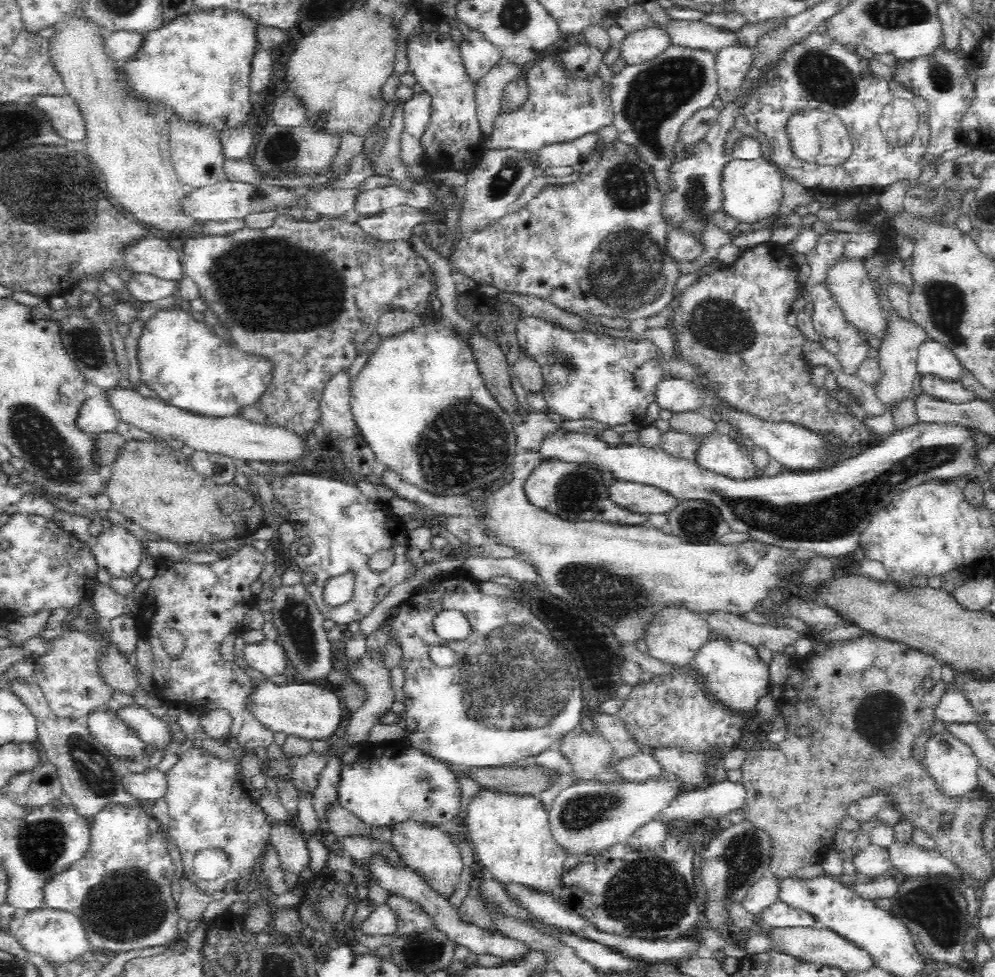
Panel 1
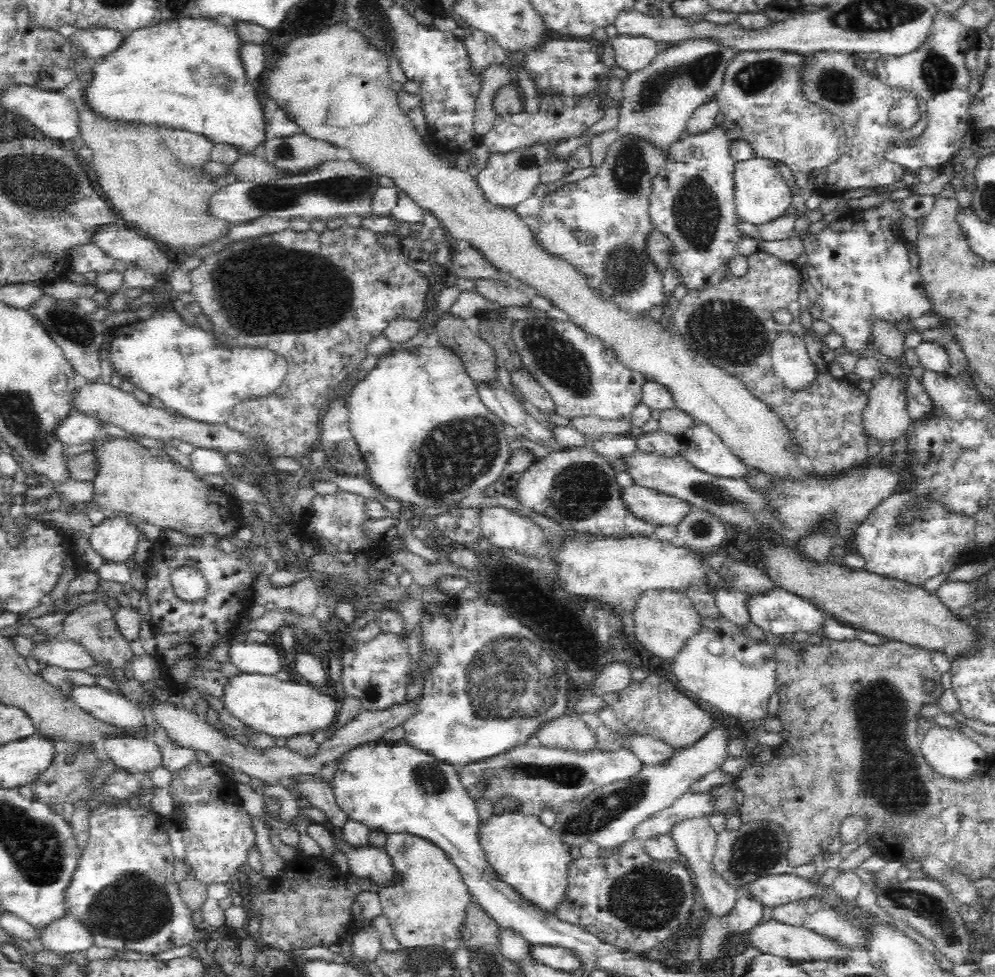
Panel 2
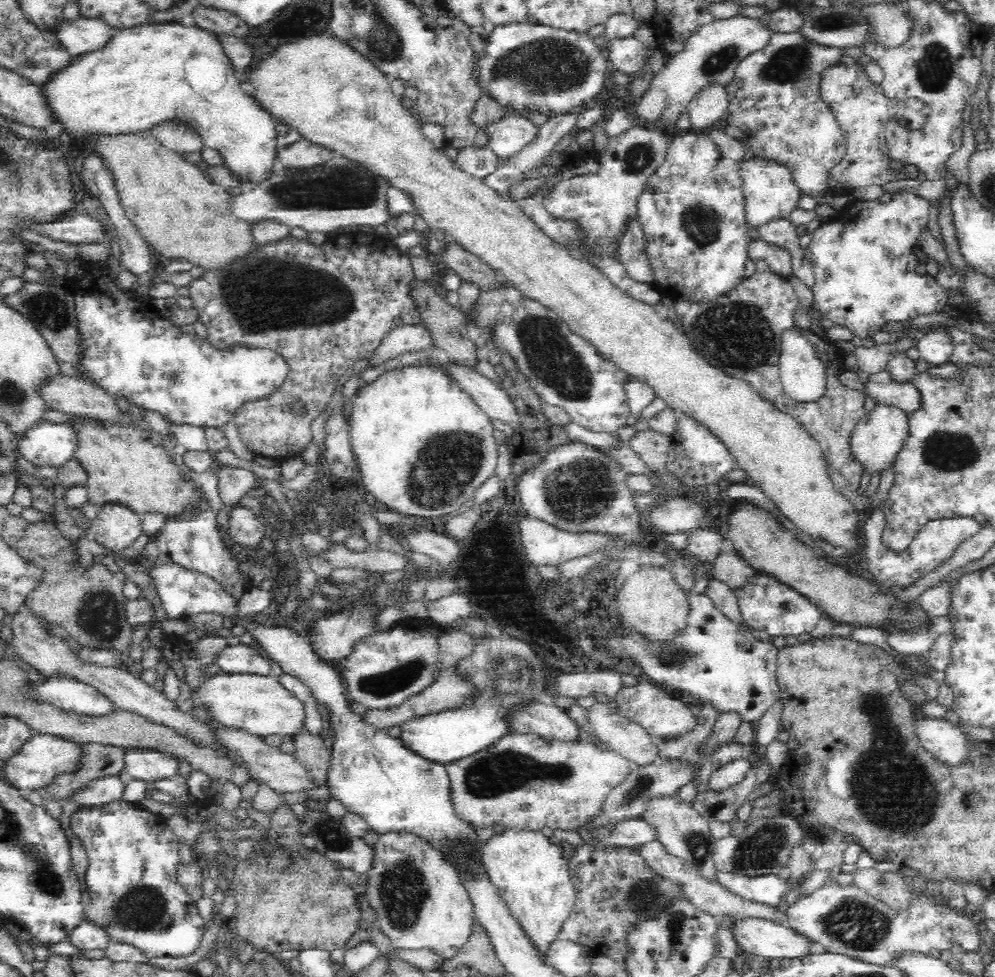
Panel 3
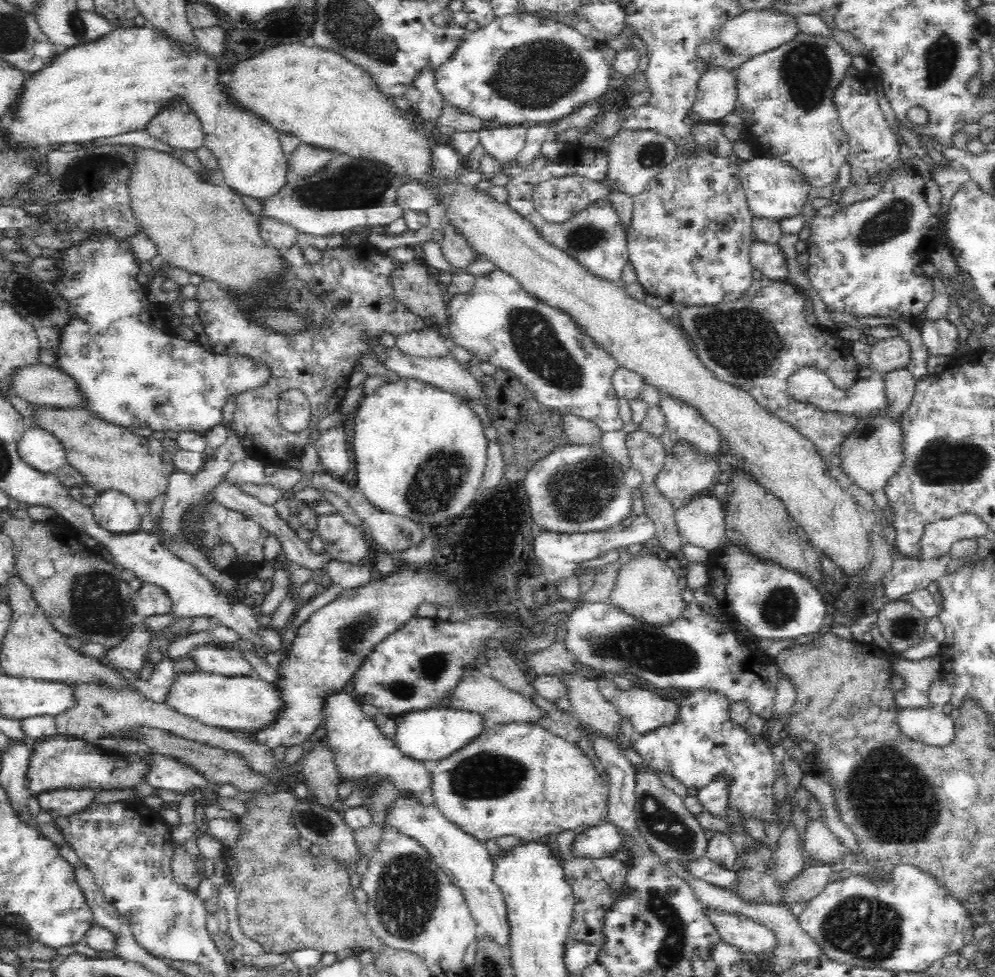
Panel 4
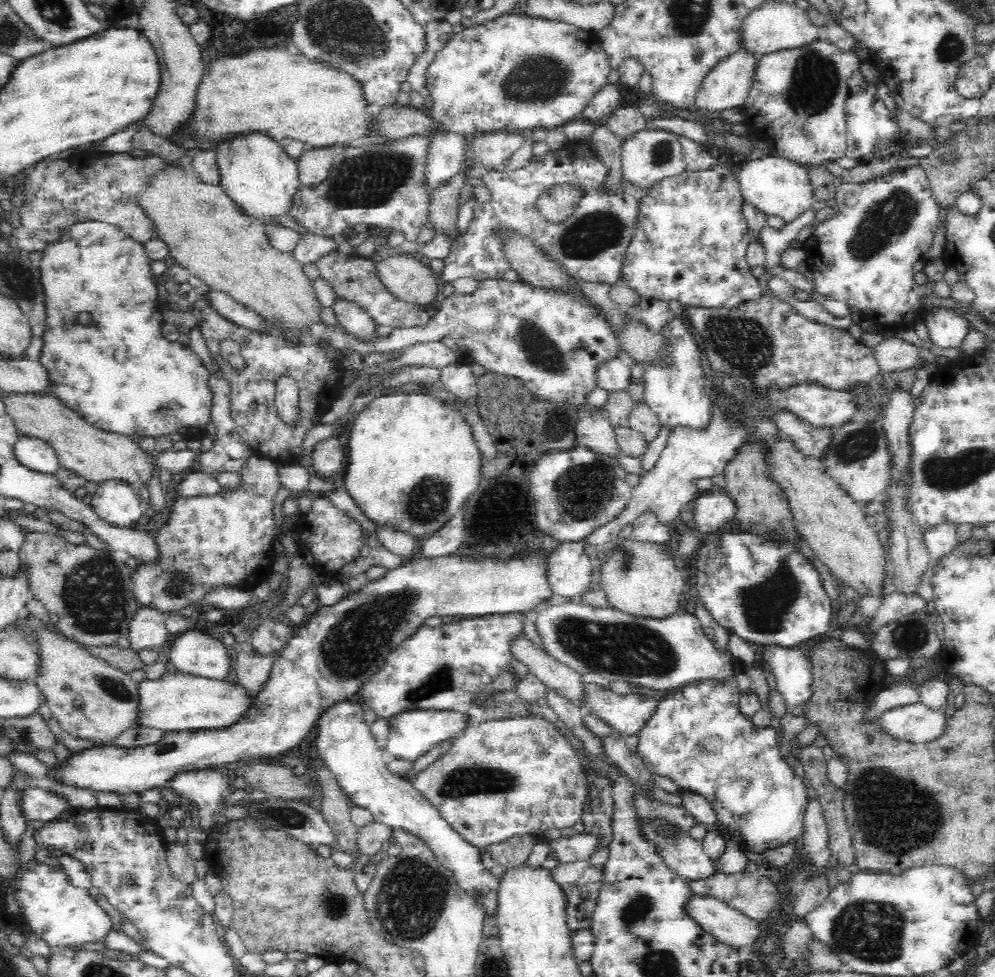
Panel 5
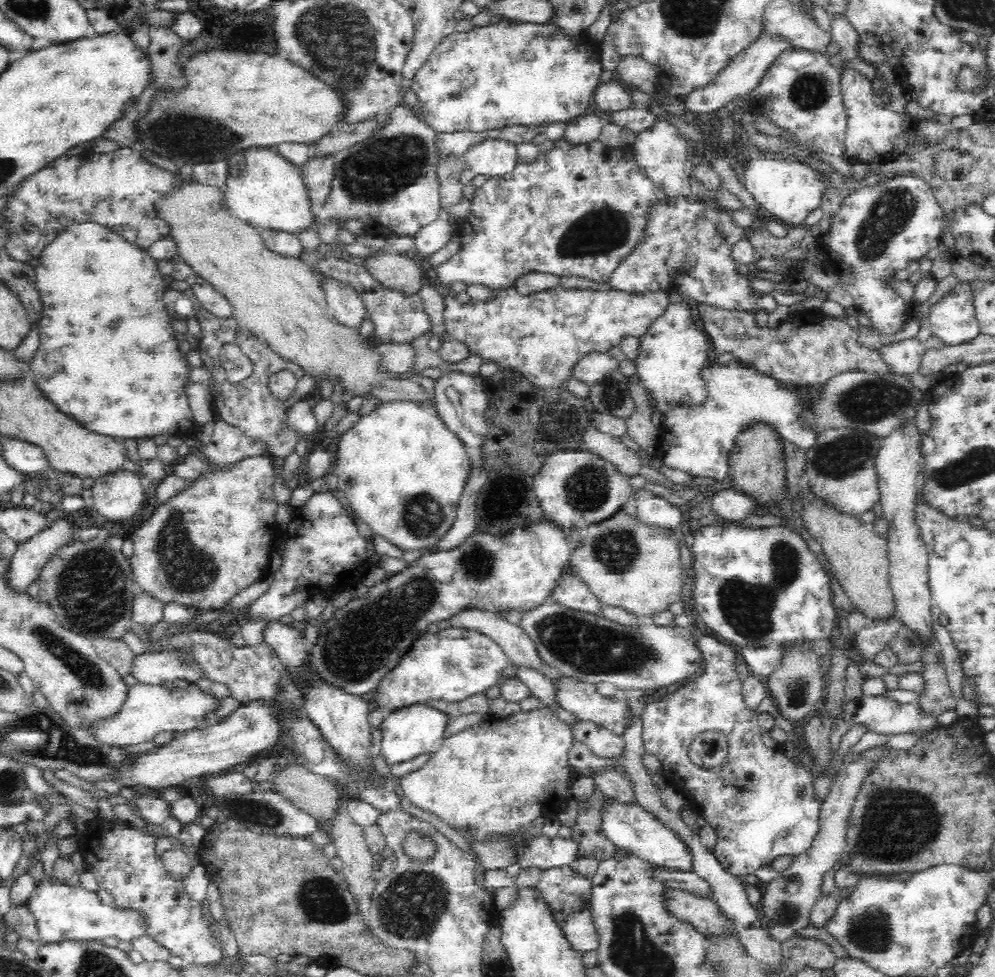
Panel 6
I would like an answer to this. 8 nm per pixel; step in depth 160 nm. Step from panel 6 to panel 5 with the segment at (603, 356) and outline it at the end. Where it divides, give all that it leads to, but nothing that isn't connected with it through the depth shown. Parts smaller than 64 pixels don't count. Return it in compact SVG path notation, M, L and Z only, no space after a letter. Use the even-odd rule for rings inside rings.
M623 355L598 366L598 386L607 392L627 392L630 388L631 364Z

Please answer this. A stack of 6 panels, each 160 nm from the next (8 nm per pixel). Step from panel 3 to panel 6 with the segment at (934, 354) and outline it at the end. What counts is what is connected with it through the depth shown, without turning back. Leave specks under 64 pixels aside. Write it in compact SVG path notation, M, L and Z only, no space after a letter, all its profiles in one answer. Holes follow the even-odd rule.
M968 284L956 286L954 292L942 297L929 312L932 334L937 336L944 346L958 346L959 344L972 340L979 332L979 324L975 317L973 307L972 291Z

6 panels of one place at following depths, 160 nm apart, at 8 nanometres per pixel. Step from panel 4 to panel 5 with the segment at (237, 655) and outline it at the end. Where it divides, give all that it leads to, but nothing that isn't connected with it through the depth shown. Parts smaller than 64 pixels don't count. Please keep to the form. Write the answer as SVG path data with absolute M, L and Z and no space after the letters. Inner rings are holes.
M194 627L174 637L169 660L178 672L224 680L232 672L232 658L222 640L214 640L203 629Z

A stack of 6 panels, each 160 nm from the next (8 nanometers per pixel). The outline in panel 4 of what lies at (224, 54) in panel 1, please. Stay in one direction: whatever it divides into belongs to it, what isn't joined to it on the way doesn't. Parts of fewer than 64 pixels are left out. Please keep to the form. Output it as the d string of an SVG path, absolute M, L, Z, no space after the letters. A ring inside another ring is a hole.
M150 22L141 27L116 28L100 40L61 50L42 71L28 74L15 116L5 121L5 132L11 142L29 151L43 150L52 144L85 144L144 130L163 109L184 103L202 125L205 146L218 159L219 169L226 179L225 186L258 200L272 196L289 177L287 157L279 142L280 133L251 110L245 110L230 95L220 80L222 74L222 66L202 53L198 43L180 43Z

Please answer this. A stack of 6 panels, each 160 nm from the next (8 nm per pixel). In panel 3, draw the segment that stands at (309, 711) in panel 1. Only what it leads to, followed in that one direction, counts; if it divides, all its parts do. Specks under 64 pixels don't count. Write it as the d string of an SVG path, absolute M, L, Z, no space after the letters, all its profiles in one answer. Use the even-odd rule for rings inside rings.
M221 672L202 681L198 689L191 692L191 699L194 708L208 710L215 724L237 728L256 737L265 738L272 735L294 737L305 730L304 702L286 690L278 677L272 674Z

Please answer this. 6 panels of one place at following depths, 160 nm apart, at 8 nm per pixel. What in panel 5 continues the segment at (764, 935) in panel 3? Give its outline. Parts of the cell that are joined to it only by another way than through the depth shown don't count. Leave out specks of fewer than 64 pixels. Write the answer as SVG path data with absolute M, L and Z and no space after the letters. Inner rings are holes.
M694 895L686 904L686 912L704 931L735 949L754 946L762 938L762 928L752 917L717 898Z

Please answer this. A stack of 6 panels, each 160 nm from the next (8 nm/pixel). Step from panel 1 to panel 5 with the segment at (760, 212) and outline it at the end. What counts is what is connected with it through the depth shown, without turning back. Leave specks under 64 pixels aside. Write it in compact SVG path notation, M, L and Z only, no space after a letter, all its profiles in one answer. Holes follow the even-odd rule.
M773 154L754 160L743 160L737 178L746 203L766 216L780 216L786 223L798 218L815 202L809 170Z

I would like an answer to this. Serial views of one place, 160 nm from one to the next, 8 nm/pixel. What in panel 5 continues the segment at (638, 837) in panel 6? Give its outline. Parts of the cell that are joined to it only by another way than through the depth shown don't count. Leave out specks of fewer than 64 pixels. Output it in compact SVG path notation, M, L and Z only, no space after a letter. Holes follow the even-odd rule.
M644 824L642 831L656 845L668 867L689 882L712 879L719 871L715 861L704 852L701 841L692 839L686 831L665 836L657 834L649 824Z

